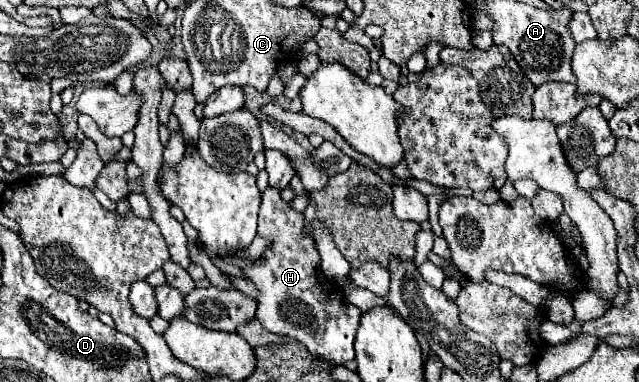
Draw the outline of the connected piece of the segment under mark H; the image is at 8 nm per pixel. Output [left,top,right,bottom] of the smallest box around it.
[243,186,361,364]

